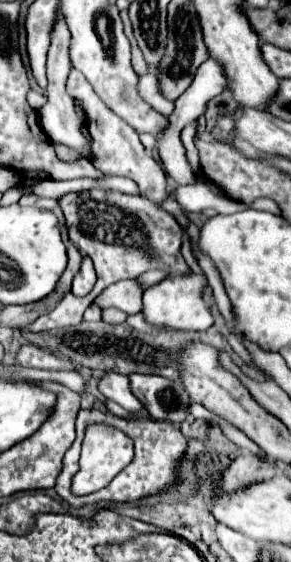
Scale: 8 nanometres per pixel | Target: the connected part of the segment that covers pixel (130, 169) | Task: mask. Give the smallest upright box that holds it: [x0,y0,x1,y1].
[66,69,168,205]

